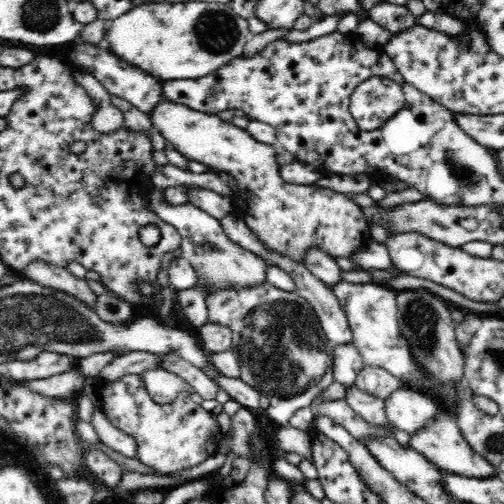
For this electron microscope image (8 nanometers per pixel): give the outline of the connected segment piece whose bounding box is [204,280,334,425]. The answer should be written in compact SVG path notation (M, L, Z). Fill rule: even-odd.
M267 280L258 286L234 286L212 290L206 299L208 321L230 327L233 332L232 351L237 355L239 378L250 384L270 400L266 417L281 425L288 425L292 415L301 407L310 407L320 393L334 382L333 348L328 346L320 319L313 306L297 291L286 292L272 286Z

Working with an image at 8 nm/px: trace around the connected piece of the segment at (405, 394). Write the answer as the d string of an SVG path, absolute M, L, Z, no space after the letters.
M404 385L394 390L386 400L385 413L394 428L414 434L430 424L441 410L437 401Z

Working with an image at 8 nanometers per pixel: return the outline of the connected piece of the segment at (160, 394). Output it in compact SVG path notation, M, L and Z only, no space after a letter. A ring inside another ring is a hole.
M150 368L150 370L146 370L146 372L143 372L141 375L148 395L150 395L152 401L158 403L158 405L172 403L179 392L185 391L189 395L196 392L193 386L186 382L186 380L164 368Z

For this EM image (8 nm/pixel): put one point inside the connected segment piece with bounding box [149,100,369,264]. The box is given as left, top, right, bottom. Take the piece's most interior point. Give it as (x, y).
(289, 219)

